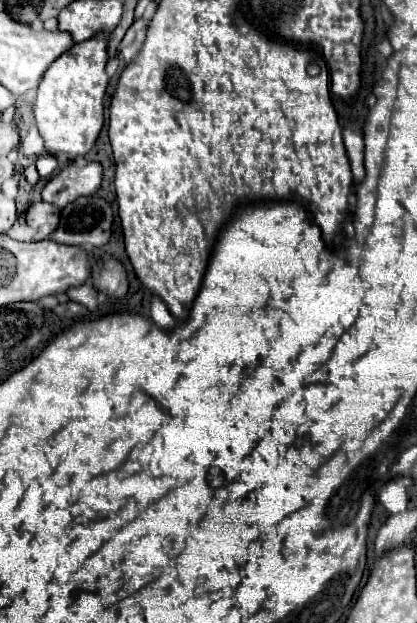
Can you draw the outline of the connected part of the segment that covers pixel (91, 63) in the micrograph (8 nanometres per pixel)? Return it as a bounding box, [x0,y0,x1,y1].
[34,33,108,161]

